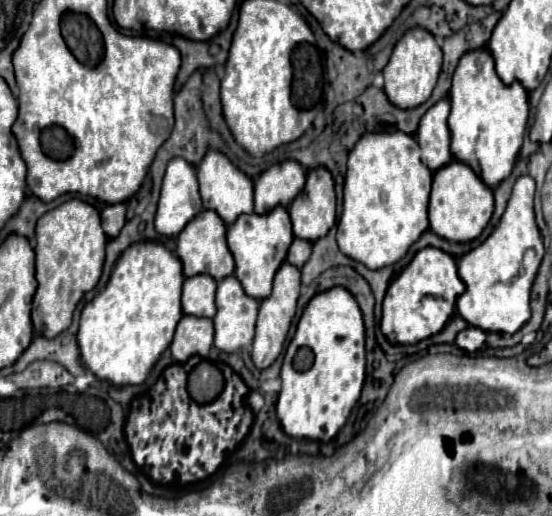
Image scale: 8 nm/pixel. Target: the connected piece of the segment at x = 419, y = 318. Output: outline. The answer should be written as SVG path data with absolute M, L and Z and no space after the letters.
M423 248L411 264L391 282L383 300L381 332L393 344L417 344L439 334L455 314L455 302L465 292L455 258L437 248Z

